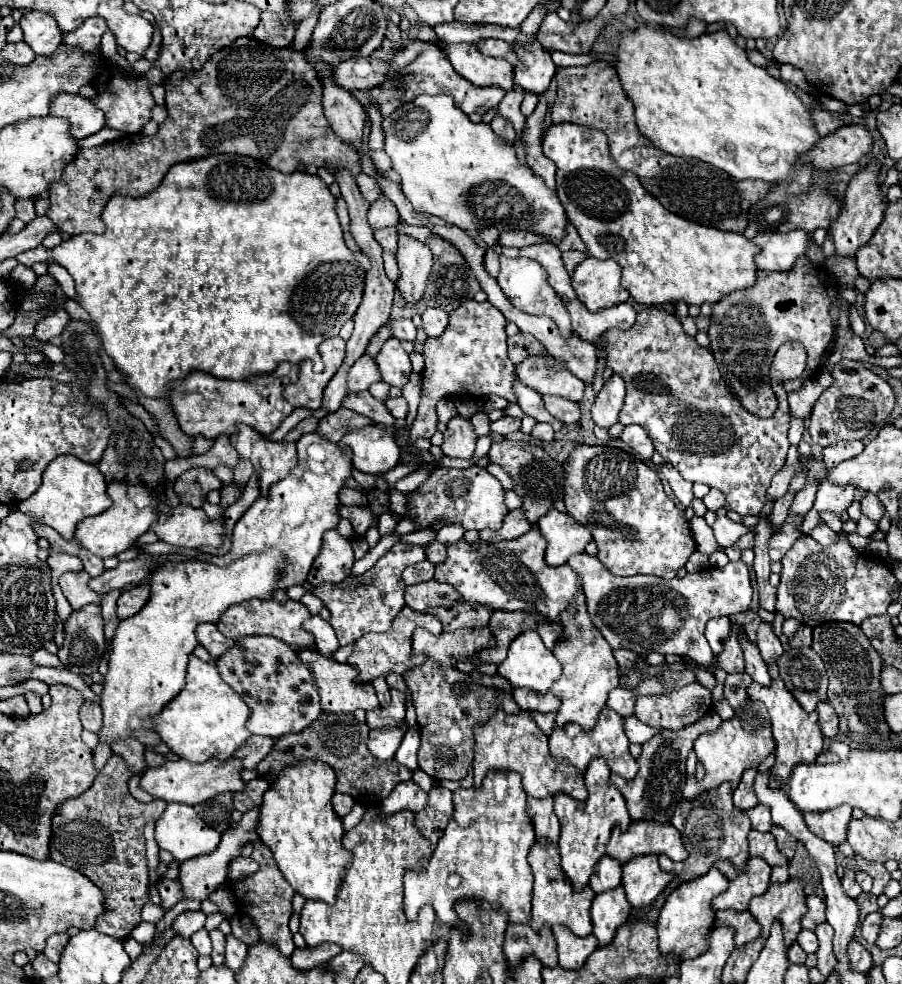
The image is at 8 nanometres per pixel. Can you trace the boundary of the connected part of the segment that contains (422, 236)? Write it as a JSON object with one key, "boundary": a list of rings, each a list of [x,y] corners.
{"boundary":[[[402,224],[398,232],[402,232],[402,234],[410,236],[410,238],[416,238],[416,240],[422,240],[422,242],[424,242],[424,240],[426,240],[426,238],[428,238],[428,236],[432,234],[432,232],[430,232],[428,228],[424,228],[424,226],[408,226],[408,224],[406,224],[406,226]]]}

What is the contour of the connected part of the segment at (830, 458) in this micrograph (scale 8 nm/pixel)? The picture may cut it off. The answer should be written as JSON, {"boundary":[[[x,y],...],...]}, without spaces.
{"boundary":[[[842,442],[842,444],[826,446],[822,450],[824,464],[826,464],[826,468],[832,468],[834,464],[840,464],[842,460],[848,460],[848,458],[858,456],[862,450],[864,450],[864,444],[862,442]]]}

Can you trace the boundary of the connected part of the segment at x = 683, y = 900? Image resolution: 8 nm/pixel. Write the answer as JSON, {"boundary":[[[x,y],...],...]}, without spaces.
{"boundary":[[[712,866],[706,876],[692,880],[690,884],[680,884],[668,898],[658,916],[658,938],[662,952],[674,952],[680,958],[694,958],[706,950],[706,936],[714,928],[714,910],[712,898],[728,888],[728,880],[718,868]]]}

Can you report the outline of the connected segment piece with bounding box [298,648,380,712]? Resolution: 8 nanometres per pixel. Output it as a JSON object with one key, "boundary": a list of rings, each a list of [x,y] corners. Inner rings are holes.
{"boundary":[[[314,648],[300,650],[298,658],[312,672],[312,678],[314,678],[314,684],[318,688],[320,704],[322,704],[324,712],[354,712],[356,708],[372,710],[372,708],[380,706],[378,698],[376,698],[376,692],[374,692],[374,686],[372,684],[358,684],[356,682],[356,670],[350,668],[350,664],[340,664],[340,662],[336,662],[332,658],[326,658]]]}

